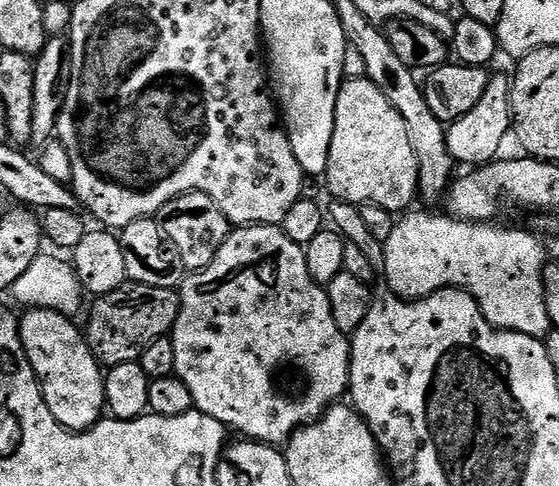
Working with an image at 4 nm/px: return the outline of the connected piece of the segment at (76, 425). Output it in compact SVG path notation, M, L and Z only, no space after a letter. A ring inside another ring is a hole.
M33 308L22 313L19 337L53 418L72 432L86 432L105 416L105 372L89 350L86 335L75 322L59 312Z

